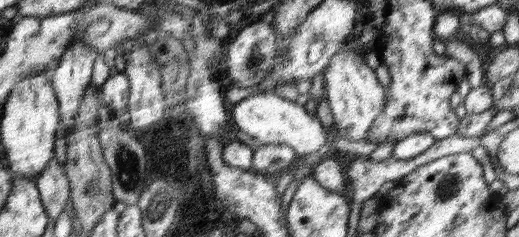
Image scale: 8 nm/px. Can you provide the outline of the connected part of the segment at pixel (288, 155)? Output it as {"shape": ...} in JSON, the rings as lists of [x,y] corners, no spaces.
{"shape":[[[276,143],[260,144],[252,156],[251,170],[271,178],[284,171],[297,158],[291,146]]]}

